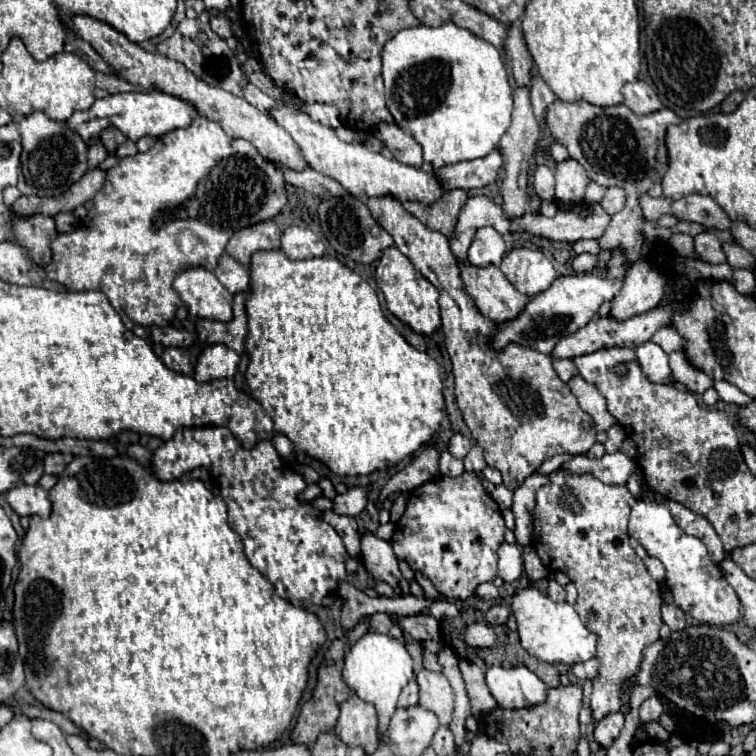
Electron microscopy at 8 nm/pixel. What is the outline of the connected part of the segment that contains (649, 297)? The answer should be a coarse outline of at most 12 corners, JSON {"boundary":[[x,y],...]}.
{"boundary":[[650,261],[628,269],[610,315],[628,319],[666,297],[668,279]]}

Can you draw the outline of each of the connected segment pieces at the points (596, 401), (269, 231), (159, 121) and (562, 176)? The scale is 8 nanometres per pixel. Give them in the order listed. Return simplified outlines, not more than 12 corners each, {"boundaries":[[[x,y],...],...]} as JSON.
{"boundaries":[[[580,375],[568,381],[582,411],[592,417],[596,431],[608,431],[616,419],[606,399]],[[264,221],[236,231],[226,253],[250,265],[256,251],[278,251],[280,229]],[[116,93],[68,119],[84,141],[108,125],[130,141],[190,127],[180,97]],[[578,161],[556,167],[556,205],[580,203],[588,183]]]}

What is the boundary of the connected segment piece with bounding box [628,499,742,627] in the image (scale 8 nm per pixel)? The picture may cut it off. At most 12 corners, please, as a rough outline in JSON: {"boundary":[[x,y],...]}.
{"boundary":[[640,499],[629,539],[662,561],[676,607],[698,623],[742,619],[740,599],[668,505]]}

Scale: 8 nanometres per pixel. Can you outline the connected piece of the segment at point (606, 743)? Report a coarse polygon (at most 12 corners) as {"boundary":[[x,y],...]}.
{"boundary":[[624,713],[606,715],[596,723],[594,737],[610,747],[624,727]]}

